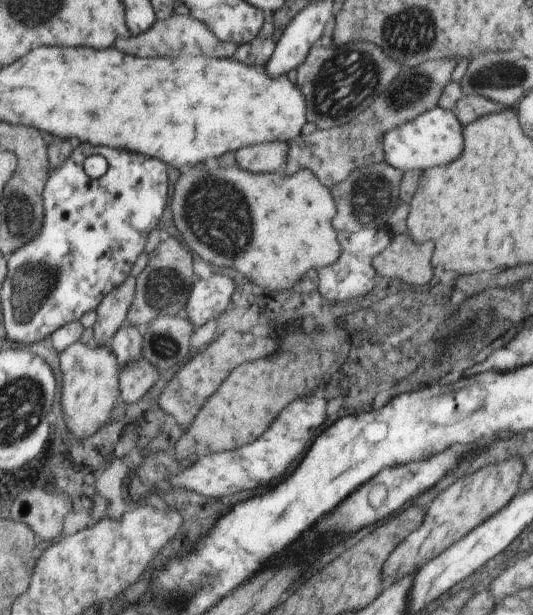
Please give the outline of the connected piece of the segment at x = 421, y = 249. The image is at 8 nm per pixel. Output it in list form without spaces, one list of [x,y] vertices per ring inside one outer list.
[[[409,233],[392,234],[389,246],[373,258],[372,266],[380,276],[424,285],[434,276],[431,256],[433,242],[414,242]]]

